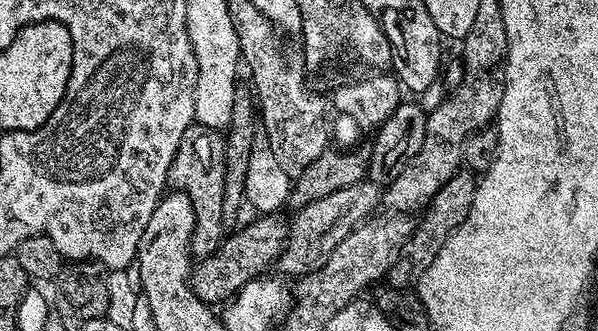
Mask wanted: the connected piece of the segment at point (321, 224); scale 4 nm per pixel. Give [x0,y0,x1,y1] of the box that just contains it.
[275,179,382,279]

